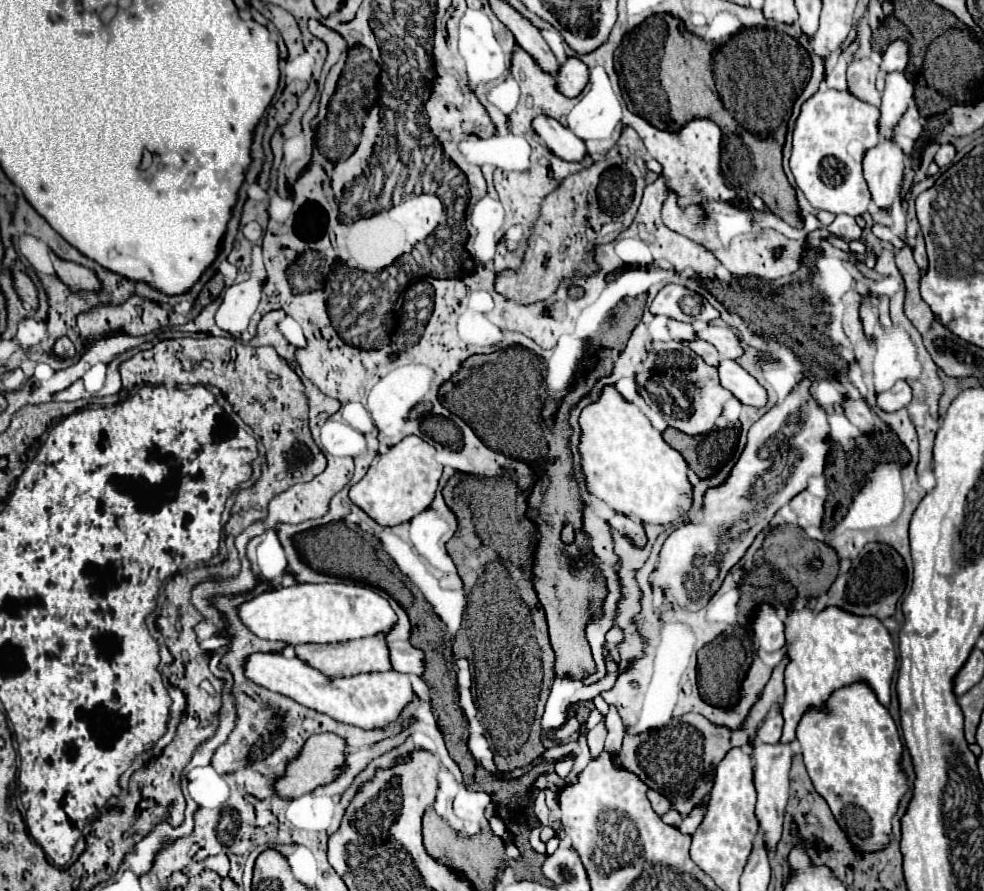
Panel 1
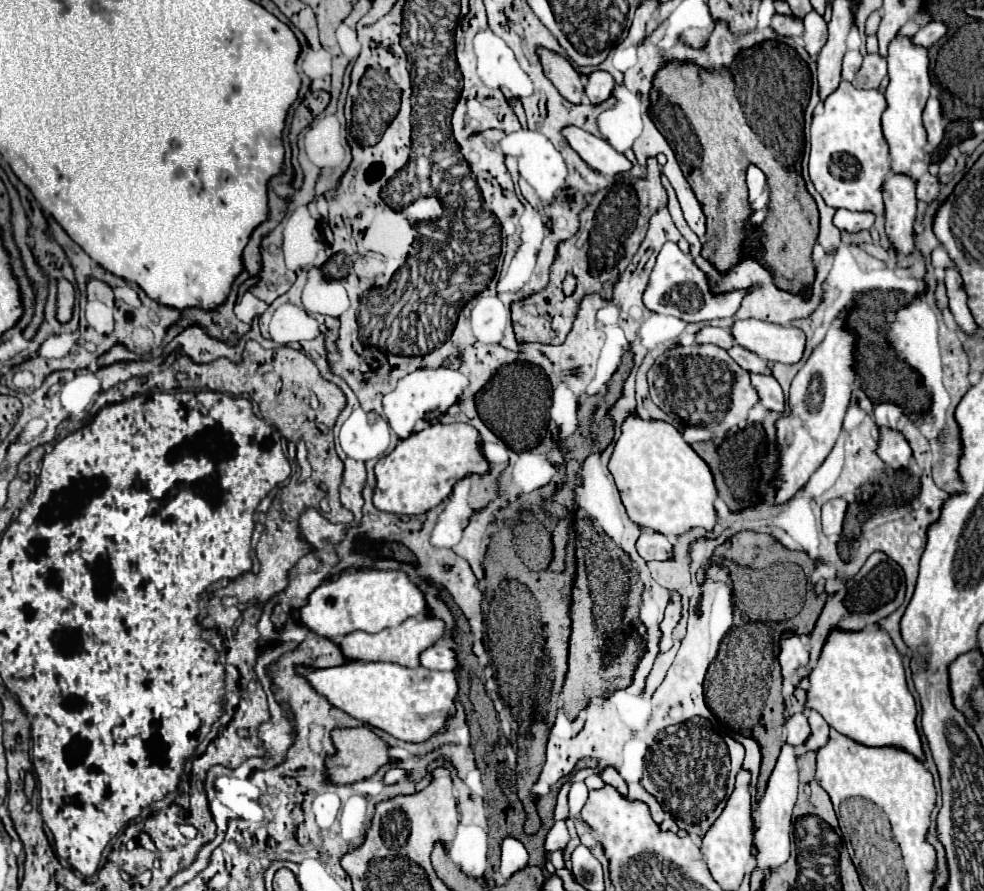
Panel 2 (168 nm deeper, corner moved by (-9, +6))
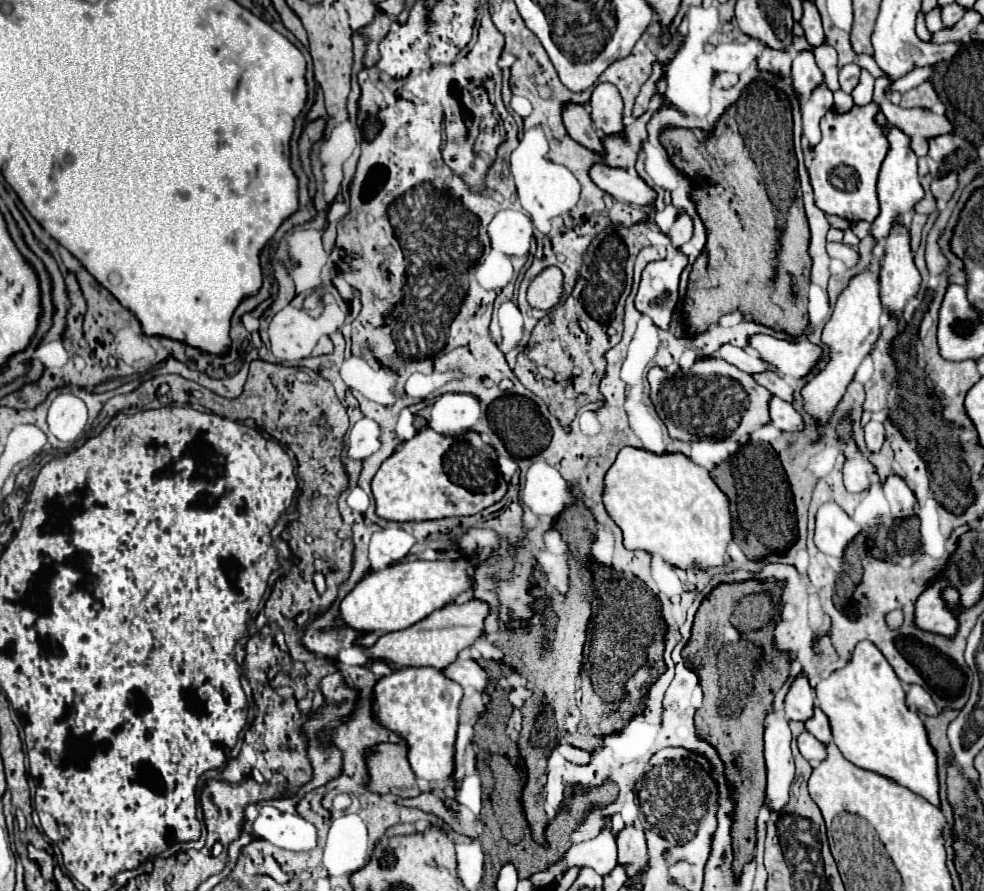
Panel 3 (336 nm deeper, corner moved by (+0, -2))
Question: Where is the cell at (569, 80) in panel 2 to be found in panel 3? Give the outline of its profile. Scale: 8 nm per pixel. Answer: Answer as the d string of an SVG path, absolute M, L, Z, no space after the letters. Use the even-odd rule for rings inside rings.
M565 103L563 105L563 123L567 127L567 133L575 141L583 143L587 149L593 149L597 153L601 151L601 137L591 127L591 115L589 115L589 111L583 105Z

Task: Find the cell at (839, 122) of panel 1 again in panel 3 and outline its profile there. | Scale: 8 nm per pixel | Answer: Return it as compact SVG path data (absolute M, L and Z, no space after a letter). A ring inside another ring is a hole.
M877 103L855 105L847 113L827 111L821 119L821 141L809 149L811 163L807 167L809 181L815 193L815 205L829 215L843 217L847 221L869 221L873 223L879 215L877 201L877 175L881 159L885 159L885 127L877 123Z

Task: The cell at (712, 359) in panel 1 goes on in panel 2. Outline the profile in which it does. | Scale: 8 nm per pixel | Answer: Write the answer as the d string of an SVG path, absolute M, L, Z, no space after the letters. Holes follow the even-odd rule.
M734 345L732 349L728 349L728 355L746 371L750 373L760 373L760 375L770 375L770 369L768 369L768 361L764 361L762 357L754 355L752 351L740 347L740 345Z

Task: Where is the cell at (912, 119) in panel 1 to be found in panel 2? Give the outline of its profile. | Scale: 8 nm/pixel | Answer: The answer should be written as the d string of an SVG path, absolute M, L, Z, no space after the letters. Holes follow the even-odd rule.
M932 91L932 97L926 103L924 109L924 127L928 131L928 143L932 147L938 147L944 139L944 117L942 117L942 107L940 107L940 93Z

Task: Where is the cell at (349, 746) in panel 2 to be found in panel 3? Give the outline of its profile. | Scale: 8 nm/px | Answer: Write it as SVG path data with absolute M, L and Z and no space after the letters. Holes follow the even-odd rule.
M377 743L367 749L367 779L363 787L379 795L417 797L421 791L405 759L405 745Z

